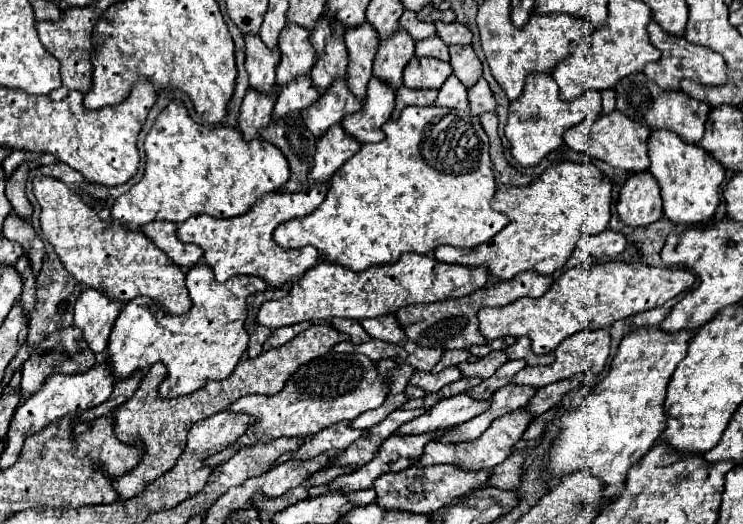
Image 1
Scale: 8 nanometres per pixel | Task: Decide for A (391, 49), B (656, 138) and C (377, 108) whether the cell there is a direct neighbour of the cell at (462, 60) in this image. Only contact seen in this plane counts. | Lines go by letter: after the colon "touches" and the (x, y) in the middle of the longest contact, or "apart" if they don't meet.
A: apart
B: apart
C: apart

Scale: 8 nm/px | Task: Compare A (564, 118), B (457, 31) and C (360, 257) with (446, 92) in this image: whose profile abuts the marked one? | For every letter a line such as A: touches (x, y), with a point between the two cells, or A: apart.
A: apart
B: apart
C: touches (450, 108)

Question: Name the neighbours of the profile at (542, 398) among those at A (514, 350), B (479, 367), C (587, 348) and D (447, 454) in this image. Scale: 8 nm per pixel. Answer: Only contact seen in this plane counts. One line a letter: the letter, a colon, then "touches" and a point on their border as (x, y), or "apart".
A: apart
B: apart
C: touches (553, 382)
D: touches (530, 412)

